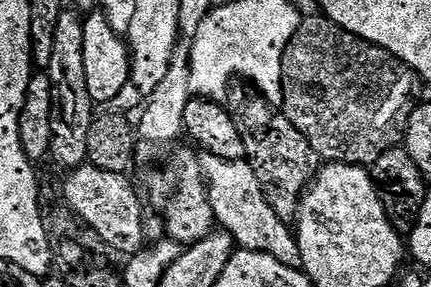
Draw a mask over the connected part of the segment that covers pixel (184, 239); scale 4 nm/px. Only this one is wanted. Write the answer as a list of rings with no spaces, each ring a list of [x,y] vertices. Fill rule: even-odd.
[[[194,149],[191,150],[177,151],[147,182],[147,190],[151,193],[154,204],[163,206],[166,237],[182,244],[200,242],[212,233],[216,225],[215,213],[207,195],[207,182],[203,178],[203,169],[199,163],[199,154]]]

